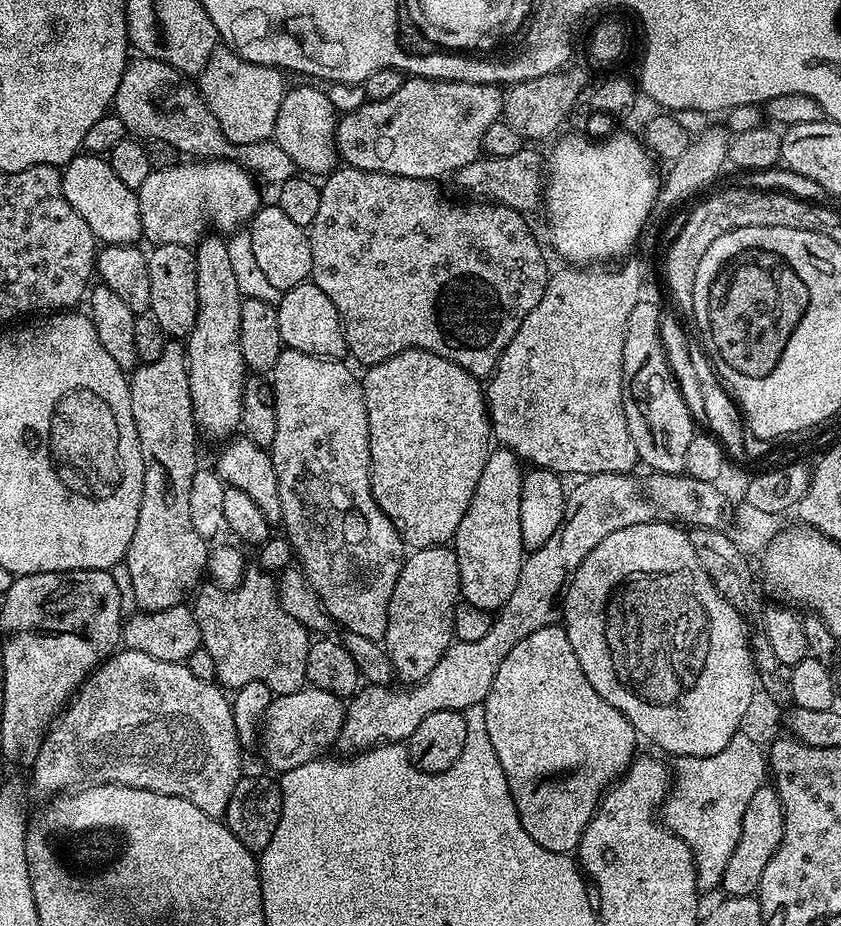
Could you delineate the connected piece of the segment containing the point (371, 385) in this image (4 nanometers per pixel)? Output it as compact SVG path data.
M421 348L402 350L402 354L394 354L394 358L386 358L386 362L378 362L363 373L364 401L366 402L366 418L368 419L368 441L370 442L370 462L372 463L372 493L378 506L392 520L392 525L399 530L409 549L438 548L447 545L455 537L458 522L462 522L462 514L466 514L466 506L470 506L470 498L474 498L474 490L478 486L478 478L482 478L482 466L486 466L488 454L494 444L492 422L488 418L488 402L485 389L477 377L471 376L462 366L442 358L438 354L430 354Z

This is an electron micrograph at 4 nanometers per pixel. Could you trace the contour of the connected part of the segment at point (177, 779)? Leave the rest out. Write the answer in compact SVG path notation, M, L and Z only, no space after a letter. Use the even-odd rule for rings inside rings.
M129 648L113 651L77 688L70 703L51 723L38 758L30 767L31 791L33 788L44 798L52 798L81 786L121 784L186 798L202 814L223 817L230 794L234 794L234 786L238 786L242 775L240 735L234 726L232 701L224 695L223 687L194 678L187 663L162 662Z

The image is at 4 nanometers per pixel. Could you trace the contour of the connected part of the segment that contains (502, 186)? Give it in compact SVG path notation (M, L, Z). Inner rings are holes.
M526 146L518 150L518 154L510 154L510 158L478 158L455 173L454 180L458 187L473 192L476 195L473 197L513 208L515 212L531 214L535 208L541 207L546 183L545 161L532 148L535 147Z

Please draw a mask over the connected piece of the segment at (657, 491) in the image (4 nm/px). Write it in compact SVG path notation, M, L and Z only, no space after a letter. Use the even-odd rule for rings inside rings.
M619 472L618 474L594 474L593 476L585 476L579 482L571 485L570 491L566 496L564 506L564 517L558 526L558 530L554 530L554 534L550 534L547 542L542 542L542 546L531 549L524 557L524 565L518 574L518 586L514 586L514 594L510 594L510 598L504 603L502 611L493 619L490 630L486 630L486 634L482 634L482 638L478 638L478 642L462 642L456 640L446 650L446 654L442 654L442 658L438 658L438 666L434 666L434 670L426 679L413 683L411 686L378 686L377 684L365 683L363 687L357 691L356 695L347 701L344 709L345 718L342 722L341 732L338 739L338 747L340 746L344 754L355 754L357 752L365 752L368 748L375 748L378 744L404 744L414 734L414 730L418 730L418 726L425 718L430 718L430 714L434 714L438 710L454 710L455 712L463 712L465 708L474 706L475 704L483 704L484 699L490 694L490 686L494 682L494 674L498 674L498 666L502 666L502 658L506 658L506 654L510 654L510 650L514 650L514 646L518 646L518 642L522 642L522 638L530 638L530 634L534 634L534 630L542 630L546 626L557 623L562 616L561 600L562 593L565 591L566 585L570 579L570 574L578 570L578 566L586 558L586 554L590 554L590 550L594 550L594 546L598 546L598 542L602 542L602 538L606 538L606 534L614 534L614 530L626 530L626 526L634 526L635 524L650 524L656 522L675 522L680 526L691 526L693 528L714 528L719 529L724 520L724 496L716 489L717 485L713 482L702 482L698 478L687 474L679 476L665 476L663 474L649 475L649 480L643 484L636 477L636 474L627 472Z

